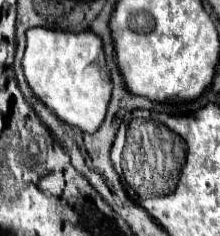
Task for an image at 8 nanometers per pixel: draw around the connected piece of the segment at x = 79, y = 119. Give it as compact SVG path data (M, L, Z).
M29 28L27 50L23 56L23 72L35 96L65 124L77 126L83 132L93 134L105 120L113 82L105 64L103 42L91 30L67 32Z

